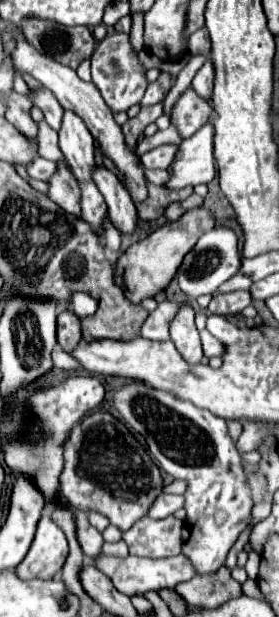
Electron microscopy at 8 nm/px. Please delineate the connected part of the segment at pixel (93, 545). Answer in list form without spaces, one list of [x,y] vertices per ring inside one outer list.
[[[73,509],[75,513],[75,527],[77,527],[77,541],[85,553],[87,559],[99,557],[101,553],[101,545],[103,545],[103,537],[101,533],[87,521],[87,513]]]

